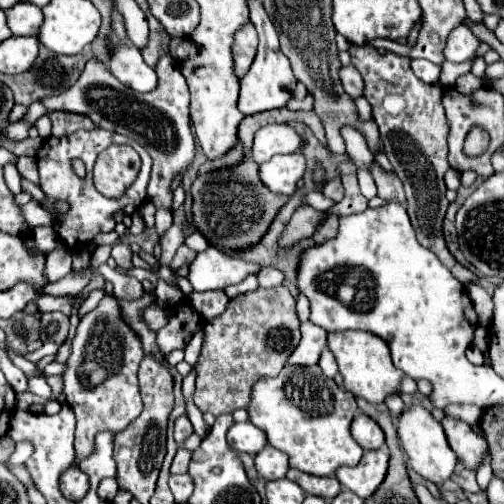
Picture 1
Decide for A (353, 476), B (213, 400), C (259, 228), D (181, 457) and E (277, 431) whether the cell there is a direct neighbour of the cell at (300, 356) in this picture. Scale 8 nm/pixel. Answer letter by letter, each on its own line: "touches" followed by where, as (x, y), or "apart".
A: apart
B: touches (297, 343)
C: apart
D: apart
E: touches (302, 364)

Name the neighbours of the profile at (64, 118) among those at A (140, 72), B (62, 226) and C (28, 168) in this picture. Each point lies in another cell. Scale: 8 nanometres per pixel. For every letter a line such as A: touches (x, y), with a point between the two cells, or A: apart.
A: apart
B: touches (77, 131)
C: apart

